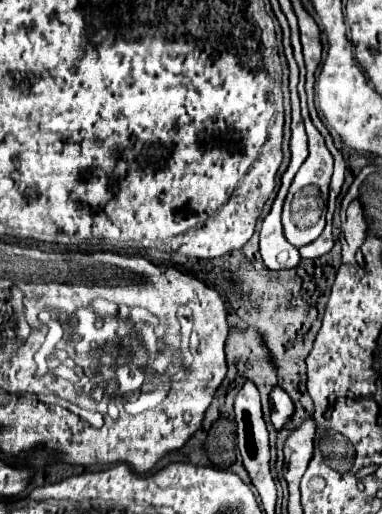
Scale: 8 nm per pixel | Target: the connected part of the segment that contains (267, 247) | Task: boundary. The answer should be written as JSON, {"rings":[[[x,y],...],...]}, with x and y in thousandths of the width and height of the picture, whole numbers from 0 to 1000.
{"rings":[[[686,432],[681,498],[707,525],[754,525],[785,510],[780,482],[749,467],[738,432]]]}

